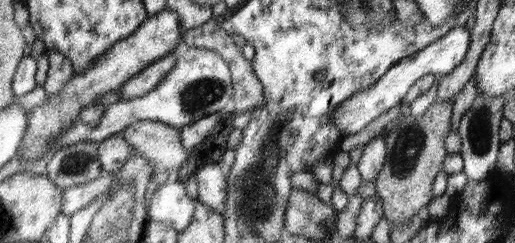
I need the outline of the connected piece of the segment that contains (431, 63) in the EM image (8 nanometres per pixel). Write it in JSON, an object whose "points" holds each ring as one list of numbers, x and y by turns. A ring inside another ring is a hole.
{"points":[[457,24,448,34,444,34,438,41,423,48,423,51,416,52,416,55,403,59,399,64,396,64,382,79,379,79,378,83,357,92,348,100,343,100,343,103,335,111,334,123,336,123,336,127,344,132,344,136,360,132,372,120,376,120,380,114,388,112,396,104,401,104,409,88,422,76,452,73,454,68,458,68,464,63,467,53,470,51,470,46,471,32,466,27]]}

